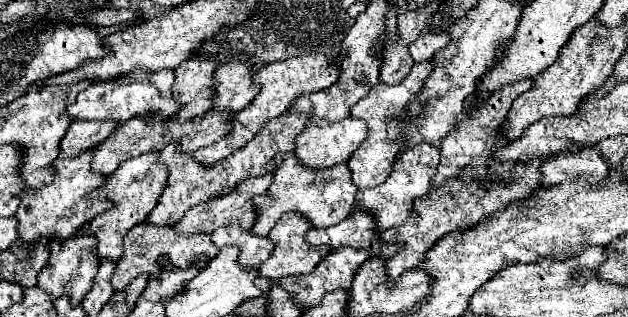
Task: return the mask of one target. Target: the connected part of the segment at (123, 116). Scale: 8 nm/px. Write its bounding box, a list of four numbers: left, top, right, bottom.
[67,70,179,122]

